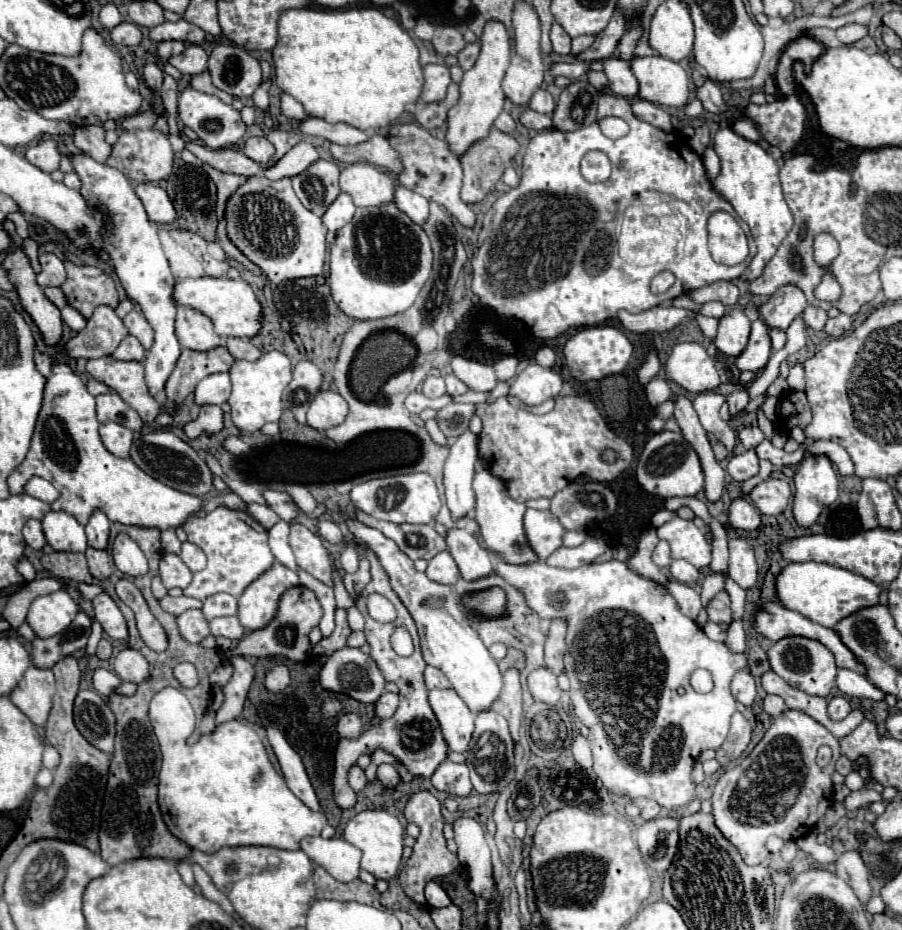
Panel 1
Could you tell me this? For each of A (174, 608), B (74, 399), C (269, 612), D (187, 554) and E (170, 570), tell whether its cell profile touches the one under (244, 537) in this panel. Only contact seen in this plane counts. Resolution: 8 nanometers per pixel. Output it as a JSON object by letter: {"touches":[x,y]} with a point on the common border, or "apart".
{"A":{"touches":[193,597]},"B":{"touches":[191,518]},"C":{"touches":[256,579]},"D":{"touches":[203,553]},"E":{"touches":[190,581]}}

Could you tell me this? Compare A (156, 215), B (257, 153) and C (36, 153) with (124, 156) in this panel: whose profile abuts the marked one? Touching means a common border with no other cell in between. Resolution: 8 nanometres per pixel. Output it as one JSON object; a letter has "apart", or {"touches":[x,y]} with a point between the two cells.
{"A":{"touches":[148,181]},"B":"apart","C":"apart"}

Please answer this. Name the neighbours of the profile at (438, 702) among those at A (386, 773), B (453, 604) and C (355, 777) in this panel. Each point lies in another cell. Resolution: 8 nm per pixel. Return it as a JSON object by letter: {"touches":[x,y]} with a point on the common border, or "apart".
{"A":"apart","B":{"touches":[463,700]},"C":"apart"}

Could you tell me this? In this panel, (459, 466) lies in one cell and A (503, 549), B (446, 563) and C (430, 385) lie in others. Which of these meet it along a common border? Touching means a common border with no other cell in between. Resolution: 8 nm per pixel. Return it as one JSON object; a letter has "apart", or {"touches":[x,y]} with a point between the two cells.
{"A":{"touches":[474,492]},"B":"apart","C":"apart"}

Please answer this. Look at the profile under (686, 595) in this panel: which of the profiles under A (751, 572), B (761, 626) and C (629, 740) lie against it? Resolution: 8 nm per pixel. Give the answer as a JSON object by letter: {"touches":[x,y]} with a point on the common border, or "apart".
{"A":"apart","B":"apart","C":{"touches":[677,605]}}

